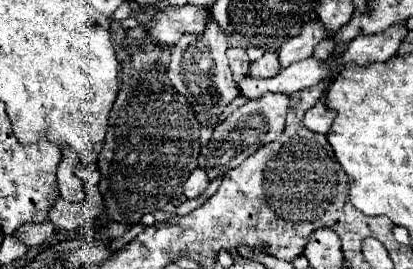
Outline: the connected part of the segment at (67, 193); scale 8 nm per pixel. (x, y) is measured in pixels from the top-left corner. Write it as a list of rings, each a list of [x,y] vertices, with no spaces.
[[[62,145],[62,163],[58,167],[58,185],[60,185],[58,191],[66,201],[72,201],[72,203],[84,201],[86,197],[82,181],[74,175],[76,165],[78,165],[76,151],[68,145]]]

